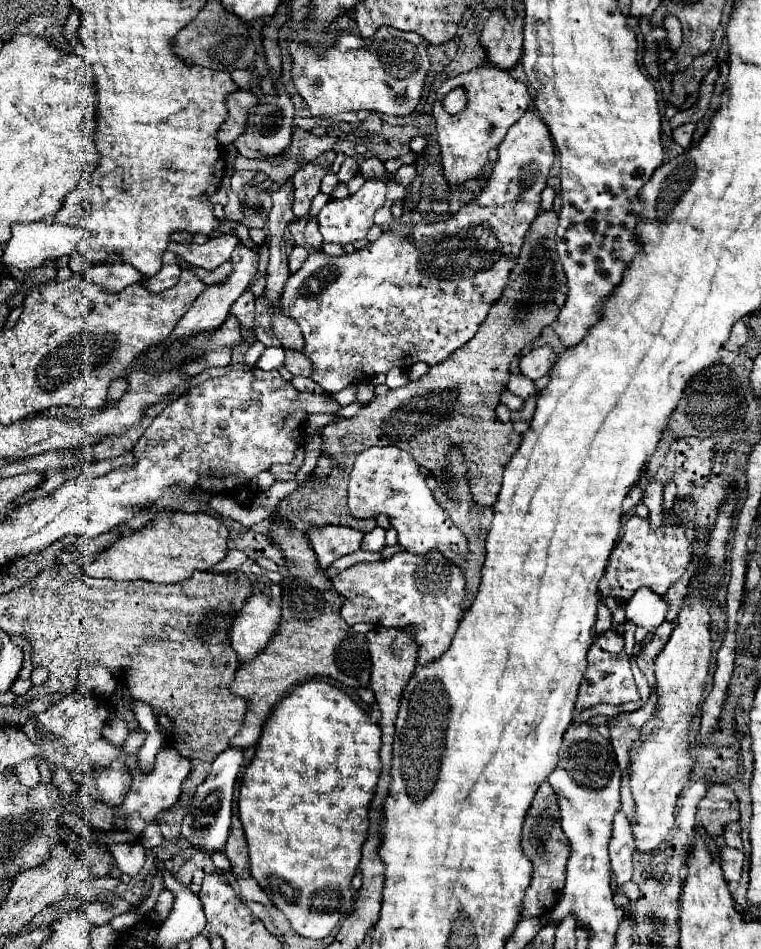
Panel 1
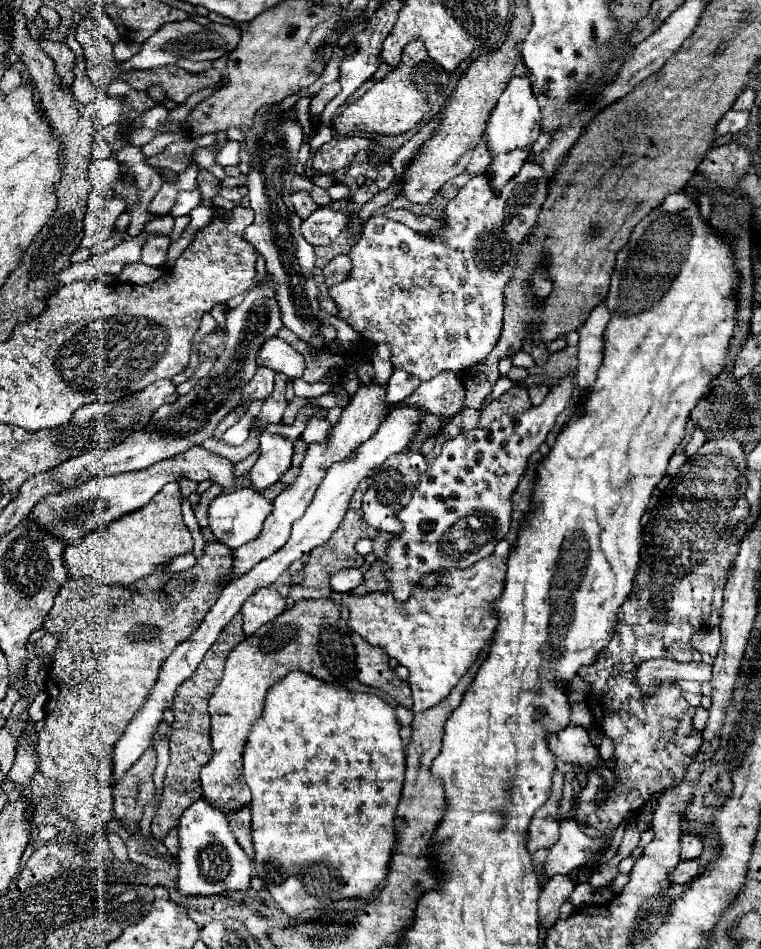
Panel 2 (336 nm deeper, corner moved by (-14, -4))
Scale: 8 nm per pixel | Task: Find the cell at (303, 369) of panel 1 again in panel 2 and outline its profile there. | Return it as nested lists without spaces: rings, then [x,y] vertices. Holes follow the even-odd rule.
[[[272,337],[260,349],[258,365],[270,367],[276,373],[284,373],[288,379],[296,379],[296,377],[302,377],[304,373],[304,355],[298,353],[284,339]]]

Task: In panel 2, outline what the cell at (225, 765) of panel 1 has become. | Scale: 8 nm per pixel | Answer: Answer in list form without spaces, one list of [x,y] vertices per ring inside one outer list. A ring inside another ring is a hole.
[[[198,799],[184,811],[180,825],[180,853],[178,853],[178,889],[182,895],[216,895],[224,891],[242,891],[250,887],[252,861],[246,857],[234,839],[226,815],[208,799]]]

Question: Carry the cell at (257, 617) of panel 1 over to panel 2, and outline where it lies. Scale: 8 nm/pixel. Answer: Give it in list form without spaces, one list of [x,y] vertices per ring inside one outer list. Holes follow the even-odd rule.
[[[272,587],[258,589],[242,607],[244,633],[250,637],[262,625],[266,625],[274,617],[278,617],[284,609],[286,609],[286,601],[276,589],[272,589]]]

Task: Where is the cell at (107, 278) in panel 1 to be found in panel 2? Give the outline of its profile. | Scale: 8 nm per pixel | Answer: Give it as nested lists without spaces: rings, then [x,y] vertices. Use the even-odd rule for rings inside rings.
[[[152,235],[152,237],[146,241],[144,249],[142,249],[142,263],[152,265],[152,267],[160,267],[160,265],[164,265],[168,247],[170,247],[170,239],[168,239],[168,237]]]

